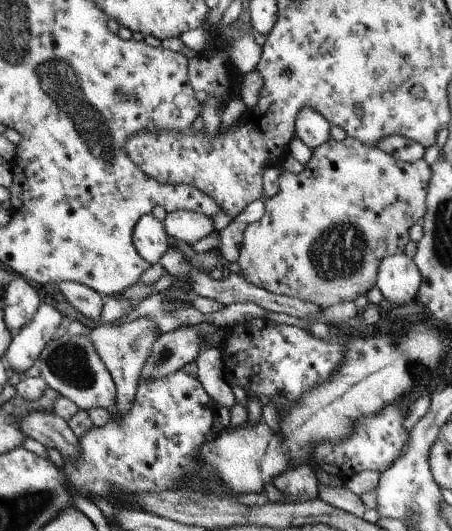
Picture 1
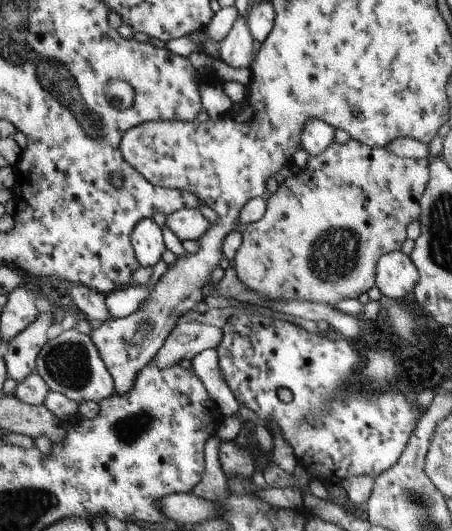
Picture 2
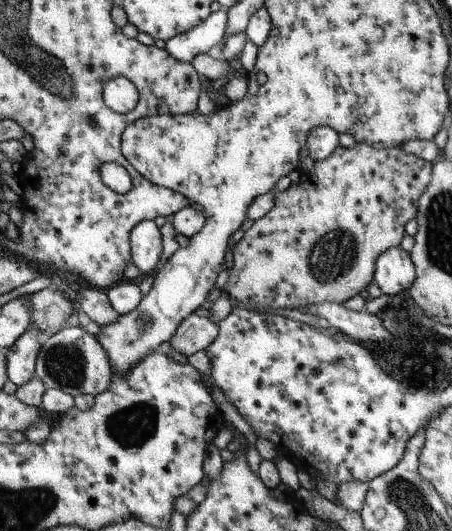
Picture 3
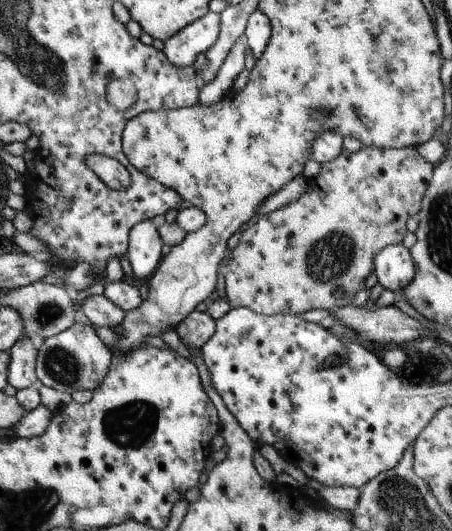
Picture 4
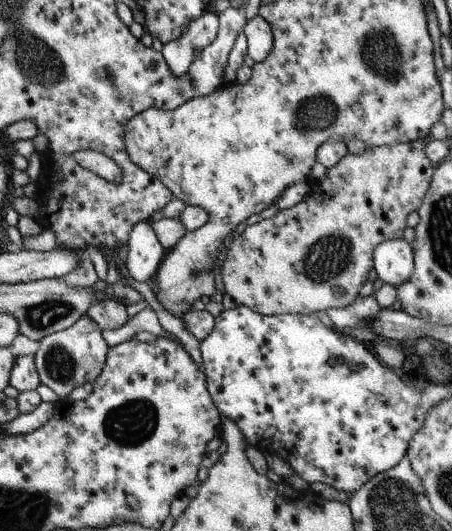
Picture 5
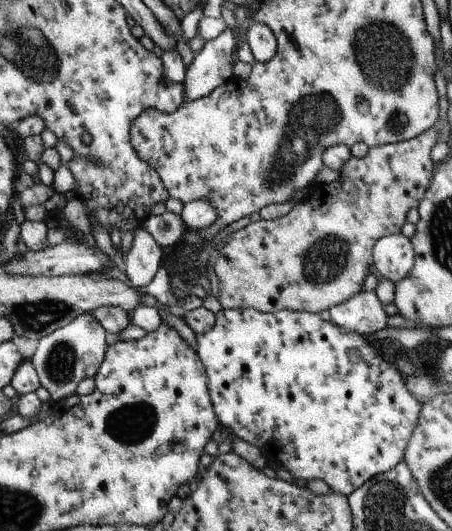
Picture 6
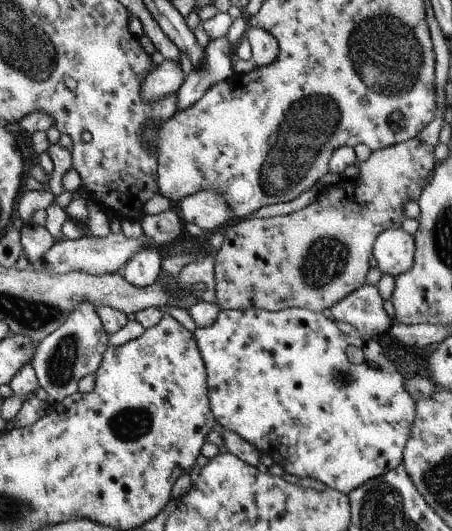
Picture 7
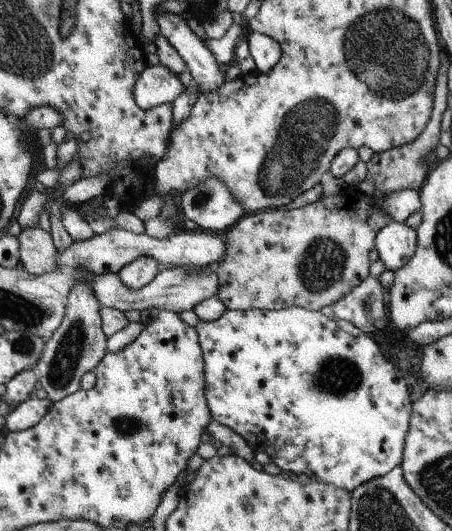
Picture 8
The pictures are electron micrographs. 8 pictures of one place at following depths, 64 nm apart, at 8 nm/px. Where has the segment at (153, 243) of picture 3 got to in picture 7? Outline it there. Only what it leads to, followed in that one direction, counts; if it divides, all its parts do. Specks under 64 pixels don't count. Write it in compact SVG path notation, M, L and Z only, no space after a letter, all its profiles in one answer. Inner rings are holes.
M152 242L151 247L144 245L127 262L122 270L122 278L133 287L145 287L156 280L160 272L160 260L156 252L156 246Z

